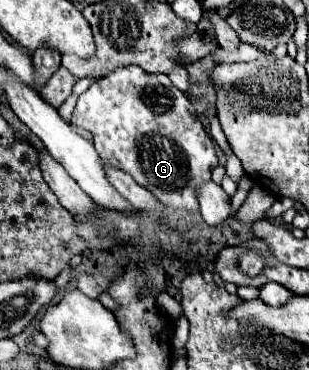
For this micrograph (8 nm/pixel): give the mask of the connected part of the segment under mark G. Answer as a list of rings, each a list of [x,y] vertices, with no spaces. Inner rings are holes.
[[[140,66],[116,68],[78,96],[70,124],[90,130],[100,158],[128,172],[164,206],[198,210],[196,192],[210,180],[218,156],[194,106],[190,116],[190,100],[166,74],[148,74]]]

